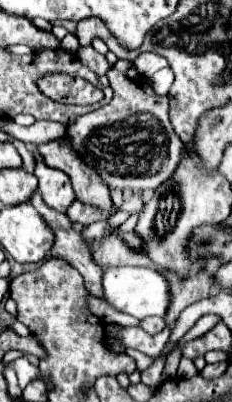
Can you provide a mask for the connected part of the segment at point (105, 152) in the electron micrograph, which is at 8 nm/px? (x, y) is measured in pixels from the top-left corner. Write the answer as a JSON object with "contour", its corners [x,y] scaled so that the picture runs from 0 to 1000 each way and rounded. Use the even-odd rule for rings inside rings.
{"contour":[[[509,152],[457,182],[491,241],[466,261],[353,286],[310,316],[310,361],[353,396],[422,425],[466,465],[664,470],[759,425],[793,391],[793,356],[724,306],[724,241],[690,241],[578,177],[560,152]],[[578,415],[578,420],[569,420]]]}

